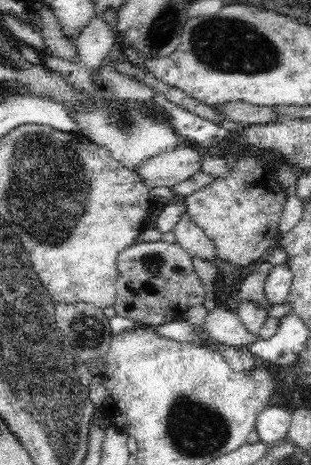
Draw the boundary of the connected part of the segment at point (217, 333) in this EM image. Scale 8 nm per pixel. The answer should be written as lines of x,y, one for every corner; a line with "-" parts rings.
213,307
207,313
207,317
203,321
203,327
205,327
205,331
209,333
211,339
215,339
219,343
225,343
225,345
233,345
233,347
243,347
243,345
261,341
259,333
251,335
247,331
239,313
225,311
223,307

